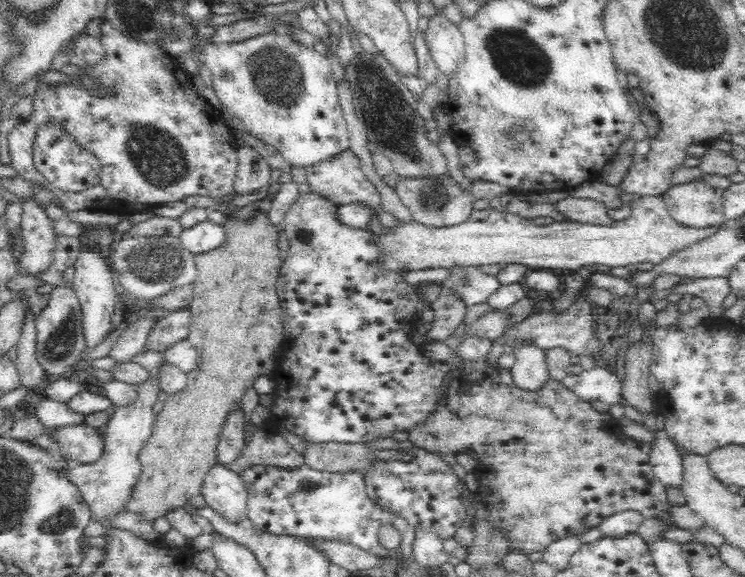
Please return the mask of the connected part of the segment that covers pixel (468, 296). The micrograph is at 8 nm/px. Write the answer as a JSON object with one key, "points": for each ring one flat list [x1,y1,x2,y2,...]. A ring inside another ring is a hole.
{"points":[[454,267,450,275,439,285,441,288,451,288,465,300,467,306,487,302,493,292,500,288,497,276,482,272,480,267]]}

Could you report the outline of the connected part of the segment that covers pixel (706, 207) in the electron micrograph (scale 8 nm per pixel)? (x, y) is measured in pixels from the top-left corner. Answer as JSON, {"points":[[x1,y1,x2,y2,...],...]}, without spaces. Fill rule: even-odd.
{"points":[[702,179,671,186,662,197,666,203,667,212,684,228,716,228,727,220,721,198,716,196,715,188,706,185]]}

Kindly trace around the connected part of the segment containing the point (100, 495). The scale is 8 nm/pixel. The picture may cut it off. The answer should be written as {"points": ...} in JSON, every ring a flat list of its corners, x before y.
{"points":[[140,351,131,362,140,364,148,371,148,377,144,382,134,385,136,396,134,400,122,406,115,406,115,411,107,422,105,436,105,447,102,456,93,463,82,464,73,462,65,466,58,466,60,473,68,477,78,491,82,493,86,504,91,510,92,518,100,521,109,519,111,516,123,512,124,500,128,500,132,492,132,484,138,478,140,463,138,463,138,452,140,452,144,442,150,438,155,421,152,405,158,400,158,392,161,386,159,378,163,370,168,366,166,354,154,351]]}

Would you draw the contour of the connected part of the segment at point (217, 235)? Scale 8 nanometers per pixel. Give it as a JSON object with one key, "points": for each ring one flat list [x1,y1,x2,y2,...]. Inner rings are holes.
{"points":[[206,220,192,228,183,229,178,238,182,247,196,256,222,246,224,230,223,226]]}

